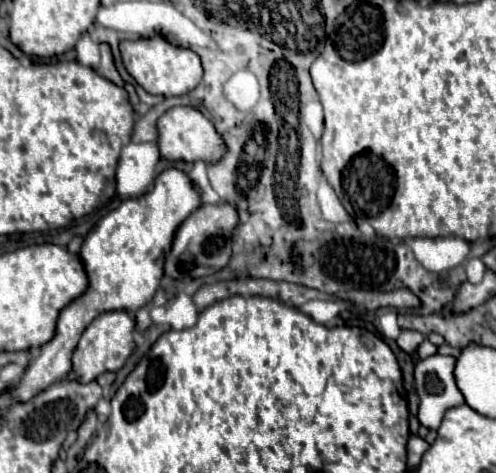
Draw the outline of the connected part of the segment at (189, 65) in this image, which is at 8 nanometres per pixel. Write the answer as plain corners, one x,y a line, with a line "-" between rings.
162,37
138,39
138,41
122,41
120,55
126,71
142,85
150,95
184,95
190,93
202,81
202,63
200,57
190,49
180,49
164,41

